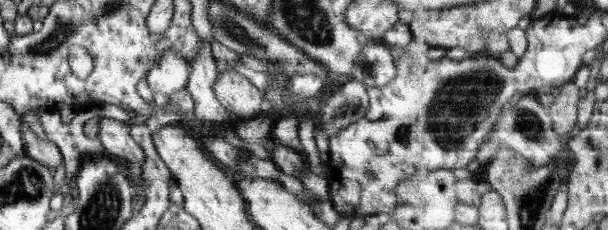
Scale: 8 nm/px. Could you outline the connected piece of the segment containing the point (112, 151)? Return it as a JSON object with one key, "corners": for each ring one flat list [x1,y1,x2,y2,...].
{"corners":[[103,118,99,122,100,128,97,140,100,141,104,153,114,158,124,158,134,165,142,165,146,152,131,138,128,125,115,119]]}

